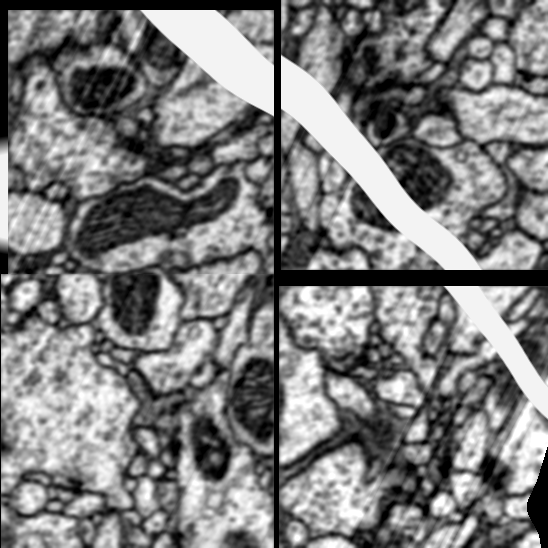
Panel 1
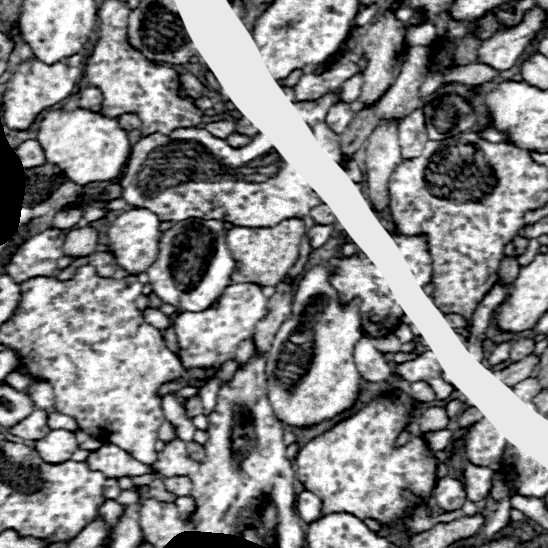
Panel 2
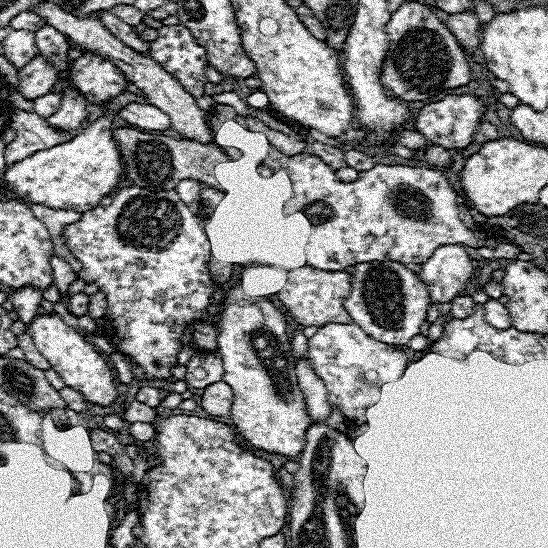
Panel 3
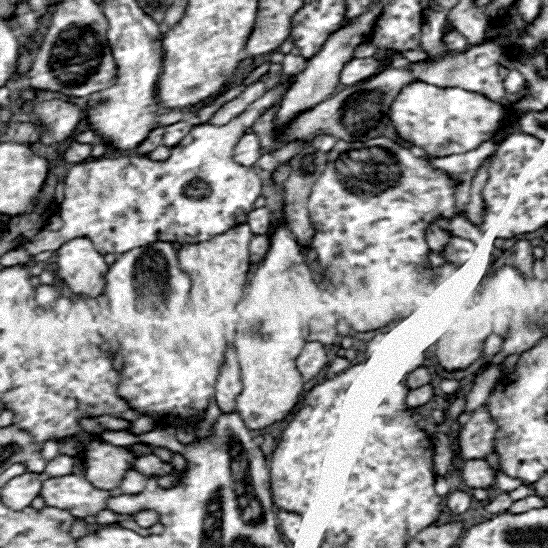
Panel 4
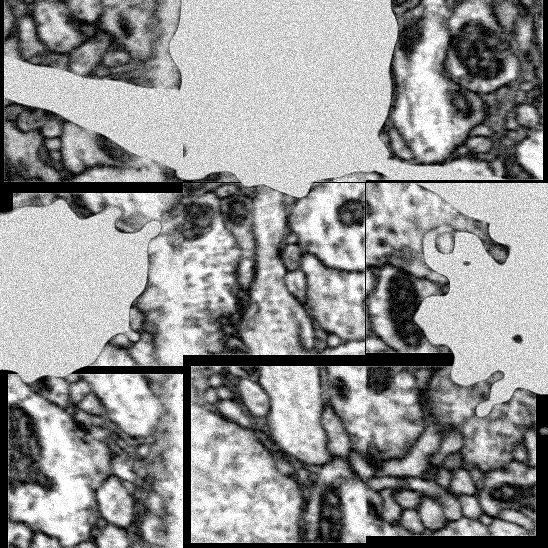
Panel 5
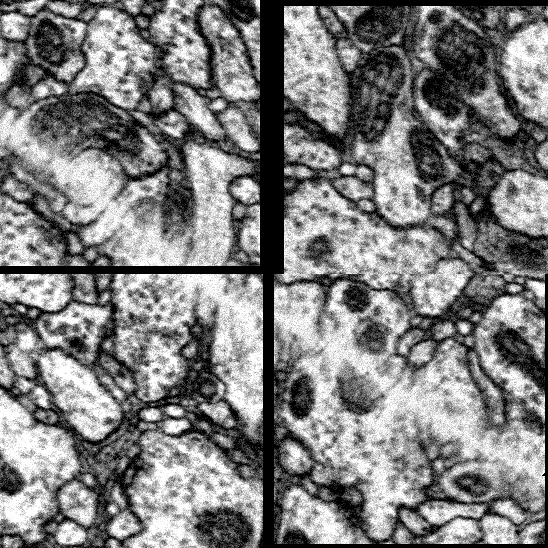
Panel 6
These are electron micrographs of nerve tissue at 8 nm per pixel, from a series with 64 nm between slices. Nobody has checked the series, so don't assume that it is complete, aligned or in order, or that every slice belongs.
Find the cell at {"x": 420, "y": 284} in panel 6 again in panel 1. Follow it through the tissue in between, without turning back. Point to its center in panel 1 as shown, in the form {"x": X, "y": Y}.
{"x": 79, "y": 292}

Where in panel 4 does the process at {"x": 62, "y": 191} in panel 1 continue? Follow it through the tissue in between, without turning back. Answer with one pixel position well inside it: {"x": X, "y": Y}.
{"x": 76, "y": 153}

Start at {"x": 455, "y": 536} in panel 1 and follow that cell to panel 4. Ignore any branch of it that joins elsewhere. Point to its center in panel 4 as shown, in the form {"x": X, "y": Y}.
{"x": 433, "y": 541}

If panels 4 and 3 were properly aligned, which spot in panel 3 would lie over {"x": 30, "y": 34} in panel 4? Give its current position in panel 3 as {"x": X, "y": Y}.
{"x": 465, "y": 30}

